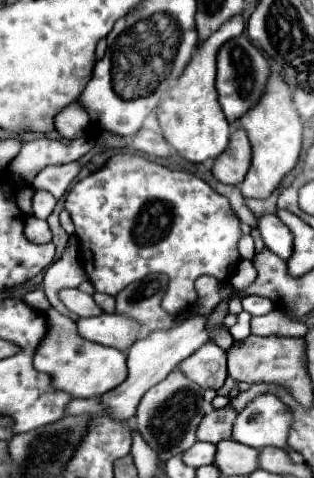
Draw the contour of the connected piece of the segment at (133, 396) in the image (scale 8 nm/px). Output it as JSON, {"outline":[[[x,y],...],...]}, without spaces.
{"outline":[[[195,315],[185,319],[183,323],[175,323],[171,329],[161,329],[161,331],[153,331],[149,333],[145,339],[139,339],[133,343],[133,347],[127,353],[127,367],[129,367],[129,377],[125,379],[125,383],[121,383],[117,389],[105,393],[101,397],[101,401],[107,407],[107,415],[115,417],[119,421],[125,421],[129,417],[135,415],[137,403],[139,399],[145,395],[145,391],[149,387],[153,387],[155,383],[159,383],[161,379],[165,379],[165,375],[169,375],[173,369],[177,369],[177,365],[187,359],[189,355],[193,355],[201,345],[205,345],[207,341],[213,341],[215,345],[219,345],[221,349],[229,349],[233,345],[233,337],[229,333],[227,327],[223,325],[215,325],[215,327],[207,327],[207,315]]]}

